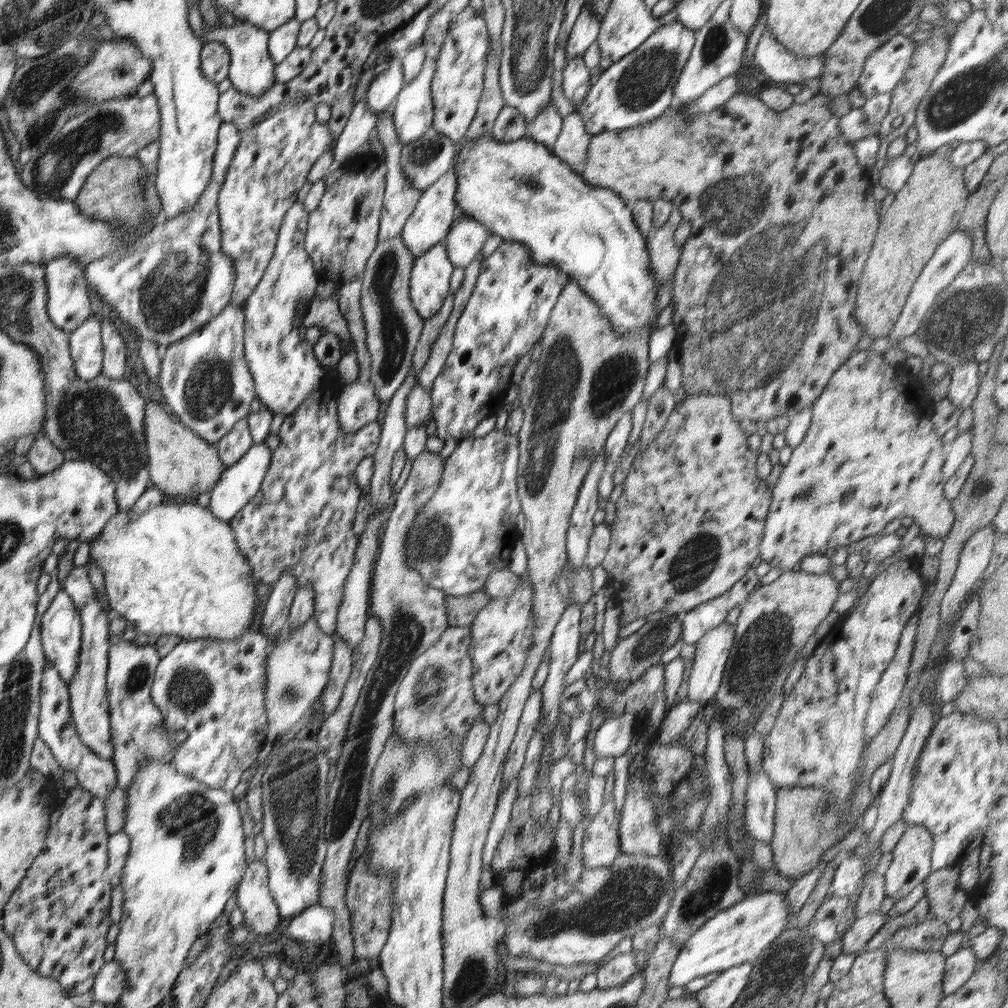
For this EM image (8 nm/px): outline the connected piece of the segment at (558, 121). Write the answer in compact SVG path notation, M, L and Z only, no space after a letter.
M553 104L544 107L542 113L538 113L538 117L527 126L528 137L532 140L546 146L548 151L552 152L554 143L560 135L563 119L558 113L558 109Z

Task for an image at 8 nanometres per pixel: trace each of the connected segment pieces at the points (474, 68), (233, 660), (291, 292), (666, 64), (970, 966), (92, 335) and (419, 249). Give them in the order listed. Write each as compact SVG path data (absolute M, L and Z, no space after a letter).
M468 5L449 26L431 84L434 130L442 132L453 142L464 141L478 110L489 48L490 39L485 20Z
M247 633L242 640L197 638L180 641L164 656L155 671L150 698L164 717L166 731L182 731L187 739L176 748L170 764L178 772L190 775L212 788L233 791L244 771L256 760L267 742L265 686L266 654L269 638L261 633Z
M296 200L287 210L278 231L274 254L260 279L254 287L252 294L243 306L244 319L244 352L245 361L254 379L255 394L260 399L264 408L273 413L283 414L285 418L294 412L298 405L314 390L319 391L325 384L328 369L318 362L314 356L313 345L305 340L300 340L298 327L303 324L319 280L313 262L305 250L305 232L307 231L308 214L303 208L303 202Z
M674 21L656 30L636 50L629 52L620 60L614 61L608 68L599 70L599 75L592 82L589 93L582 100L582 104L576 107L576 112L582 115L586 133L594 137L598 133L640 126L662 116L666 109L671 107L675 84L680 78L680 73L685 67L694 45L695 31L687 29L681 22Z
M960 948L945 960L943 974L943 996L956 992L971 976L978 966L974 951Z
M95 317L69 333L69 349L82 380L92 381L102 374L105 349L100 342L100 322Z
M452 169L420 195L400 234L402 243L406 245L414 261L447 237L448 231L459 216L459 209L454 202L456 190L458 190L458 179L456 179L456 172Z

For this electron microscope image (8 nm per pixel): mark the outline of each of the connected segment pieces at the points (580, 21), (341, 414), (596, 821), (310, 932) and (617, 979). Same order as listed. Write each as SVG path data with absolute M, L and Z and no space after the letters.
M584 4L577 16L565 48L567 56L565 64L577 56L582 56L584 51L597 39L600 21L601 19L597 17L597 14Z
M358 381L344 386L338 398L337 417L342 432L356 432L376 421L380 414L380 400L372 386Z
M612 798L603 801L602 808L588 824L586 832L584 833L581 852L583 856L584 871L611 866L619 854L619 818L617 817L615 802Z
M316 904L292 917L284 934L305 940L306 946L322 945L332 940L335 914L331 908Z
M635 953L617 955L603 967L600 967L595 972L597 976L597 985L595 988L608 990L630 980L630 977L635 975L639 970L636 966L635 955Z

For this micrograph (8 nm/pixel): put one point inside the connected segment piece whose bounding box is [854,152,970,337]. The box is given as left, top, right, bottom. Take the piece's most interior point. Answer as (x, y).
(928, 208)

